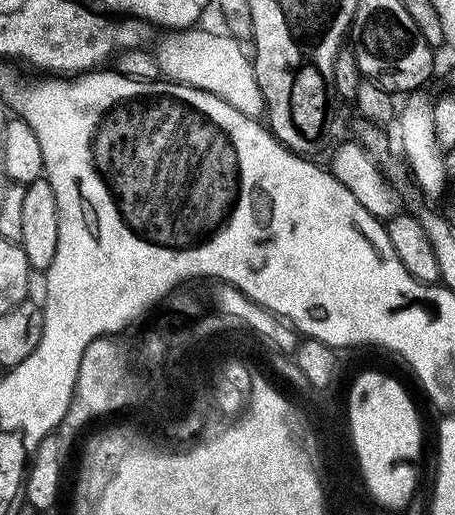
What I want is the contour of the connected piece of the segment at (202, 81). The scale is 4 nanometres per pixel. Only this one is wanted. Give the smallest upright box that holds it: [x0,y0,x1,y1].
[155,30,264,118]

